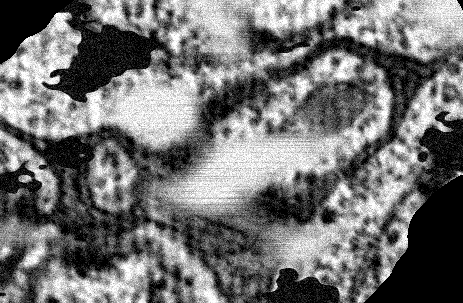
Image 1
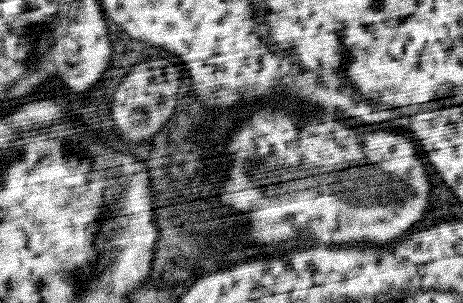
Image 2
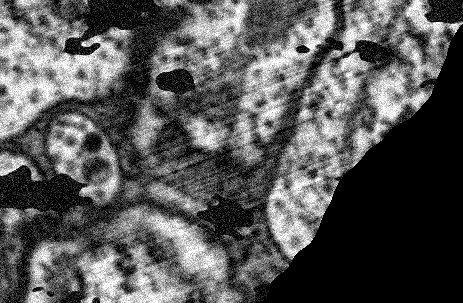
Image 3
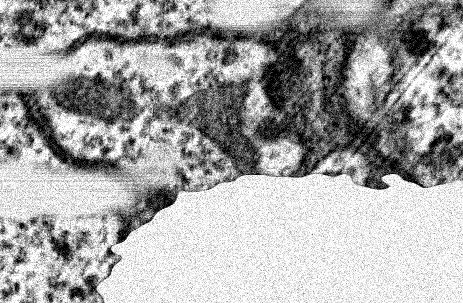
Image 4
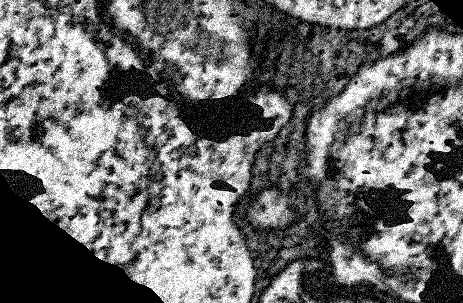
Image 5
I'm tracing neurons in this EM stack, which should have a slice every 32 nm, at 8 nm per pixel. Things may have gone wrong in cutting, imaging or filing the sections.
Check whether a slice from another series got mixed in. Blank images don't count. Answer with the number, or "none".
none

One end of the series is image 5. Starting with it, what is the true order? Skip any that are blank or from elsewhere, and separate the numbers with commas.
5, 1, 2, 3, 4

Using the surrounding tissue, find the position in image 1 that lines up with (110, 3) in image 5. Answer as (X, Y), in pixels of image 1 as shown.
(345, 55)

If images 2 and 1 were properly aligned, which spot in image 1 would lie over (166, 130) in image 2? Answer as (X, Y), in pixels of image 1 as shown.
(148, 188)

